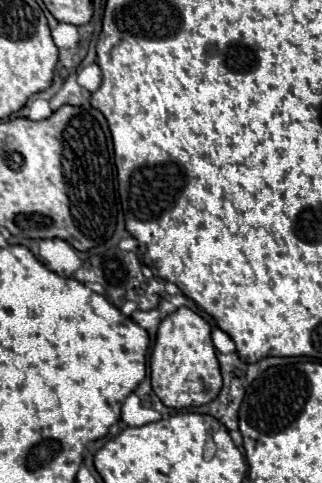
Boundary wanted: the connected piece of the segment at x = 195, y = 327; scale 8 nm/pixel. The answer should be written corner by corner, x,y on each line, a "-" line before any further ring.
180,308
174,314
166,316
158,328
158,338
150,356
150,370
152,370
152,390
168,408
192,408
212,402
222,390
222,374
220,364
216,358
216,348
210,336
210,324
190,308

